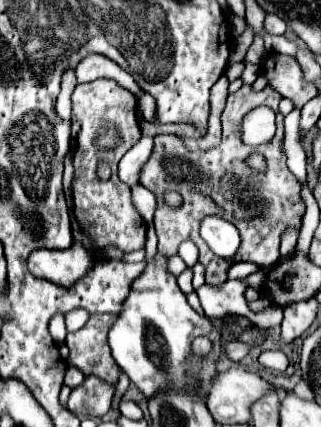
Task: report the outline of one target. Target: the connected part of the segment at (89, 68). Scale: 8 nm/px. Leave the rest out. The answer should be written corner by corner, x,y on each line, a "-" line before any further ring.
88,54
86,58
80,60
80,64
78,64
78,68
76,68
76,76
78,76
78,82
80,82
80,84
82,84
82,82
92,82
92,80
100,78
100,74
102,74
102,78
112,78
112,80
116,80
120,86
130,88
132,94
136,94
138,100
140,100
140,96
144,94
144,90
134,82
134,78
132,78
126,70
122,70
116,62
112,62
110,58
106,58
106,56

